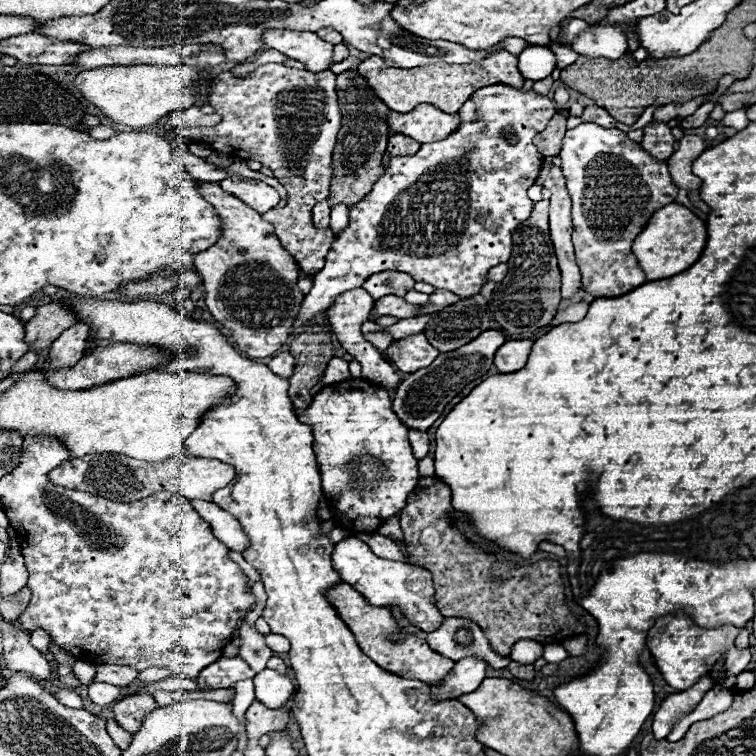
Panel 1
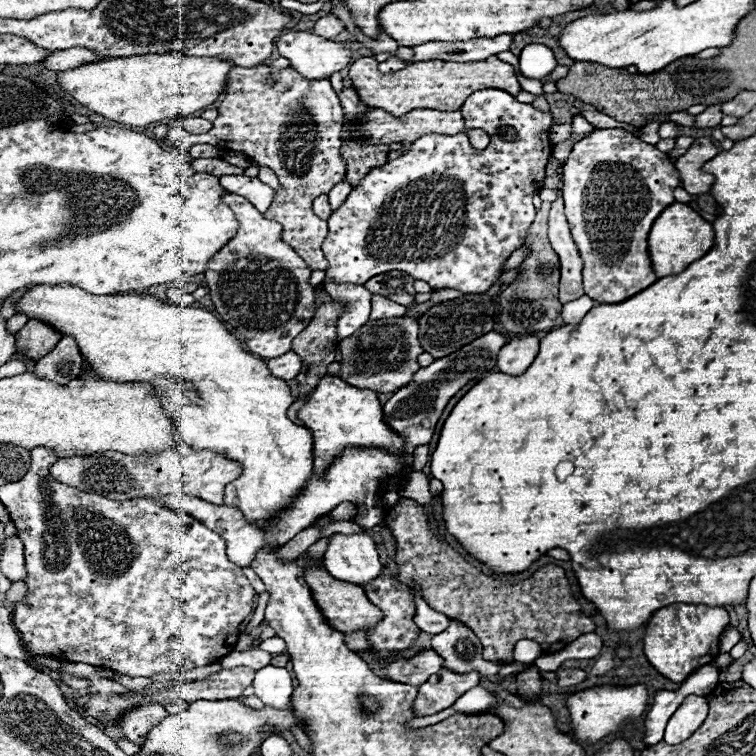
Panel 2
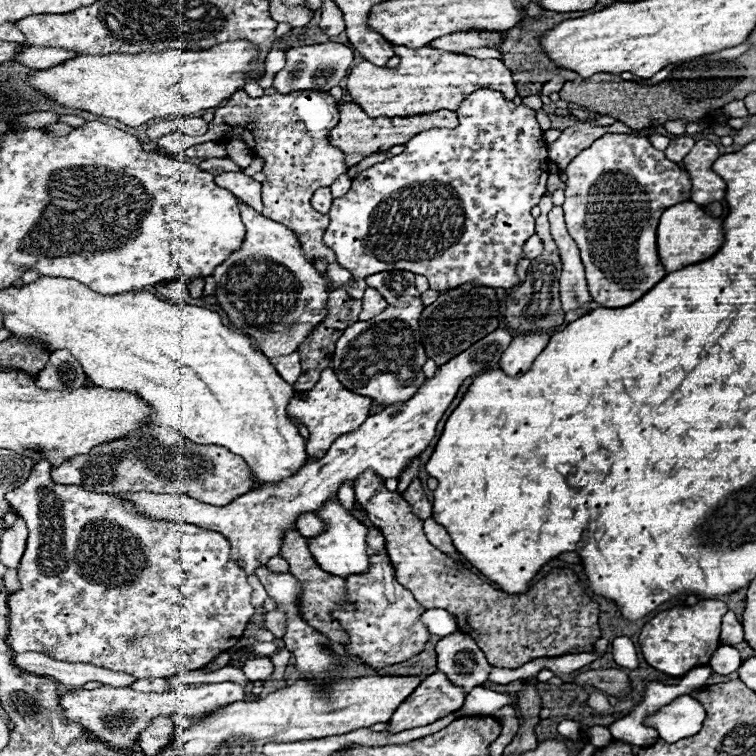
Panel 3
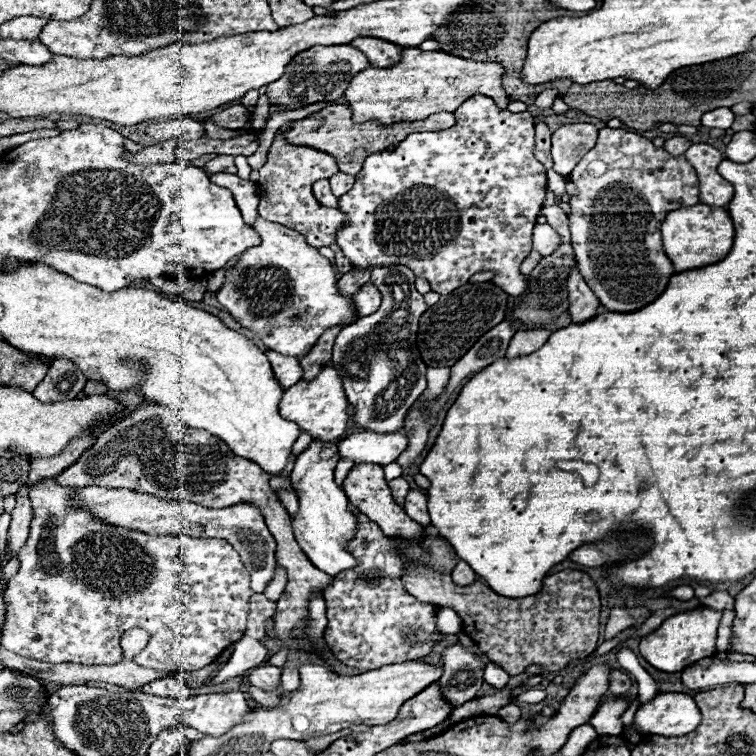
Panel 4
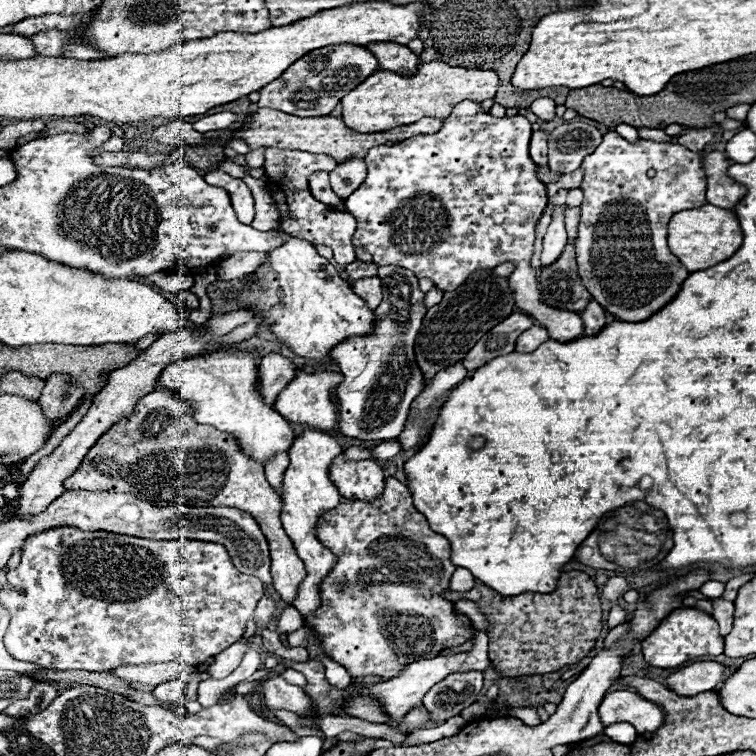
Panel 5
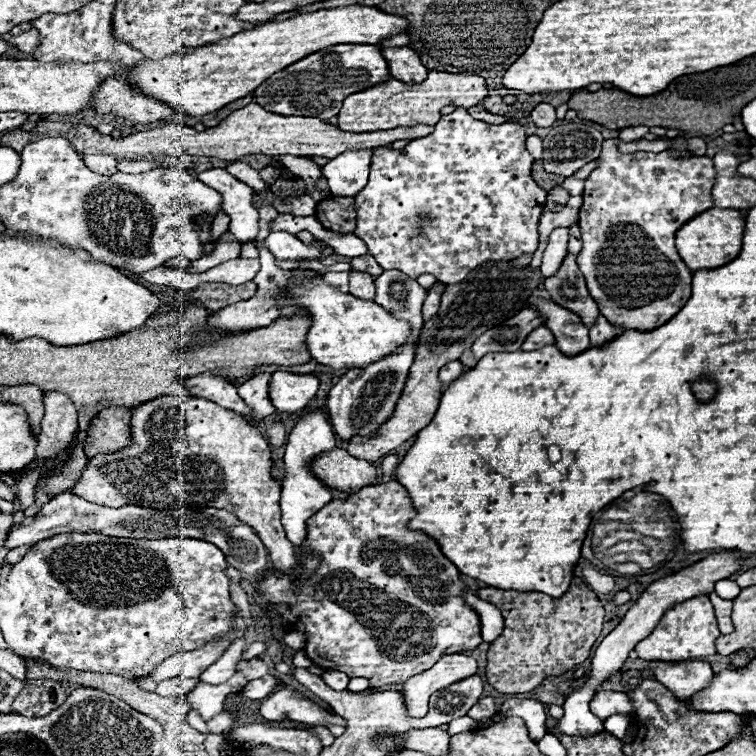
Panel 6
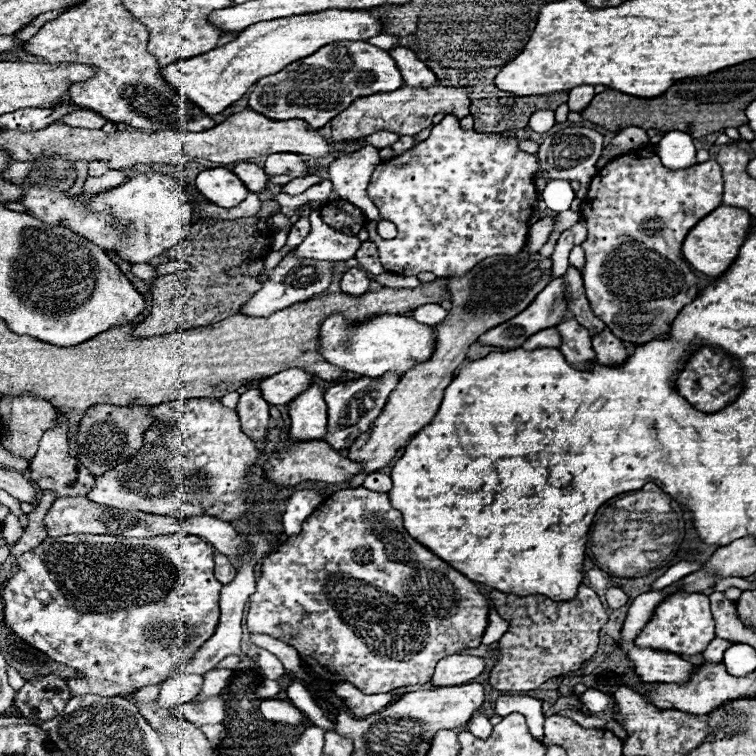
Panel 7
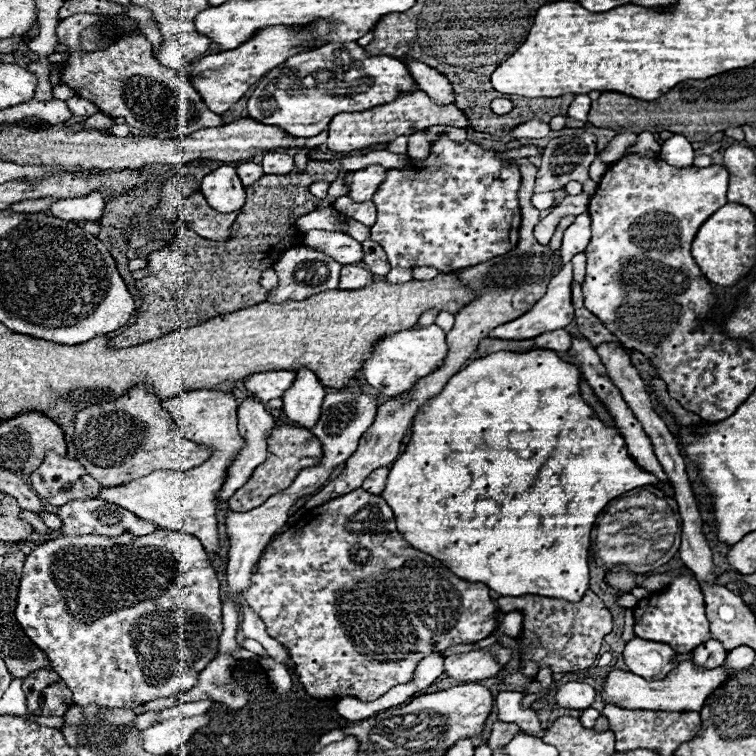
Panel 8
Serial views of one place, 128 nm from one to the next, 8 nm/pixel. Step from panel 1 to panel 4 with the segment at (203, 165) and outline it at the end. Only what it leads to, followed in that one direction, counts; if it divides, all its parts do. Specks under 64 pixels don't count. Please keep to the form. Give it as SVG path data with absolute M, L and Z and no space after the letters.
M216 156L212 158L206 166L206 172L216 174L216 172L228 172L228 174L236 174L236 166L234 166L234 156Z

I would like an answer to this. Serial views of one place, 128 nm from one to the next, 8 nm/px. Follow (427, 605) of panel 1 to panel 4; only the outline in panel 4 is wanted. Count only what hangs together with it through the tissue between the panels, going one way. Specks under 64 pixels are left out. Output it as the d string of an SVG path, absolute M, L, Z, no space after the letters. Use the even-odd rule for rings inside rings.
M312 440L310 446L296 456L294 470L290 474L300 502L296 516L292 516L296 542L300 544L308 560L330 576L336 576L338 572L356 566L356 560L346 552L346 542L354 536L356 518L348 510L348 498L344 490L334 482L334 468L338 460L338 446L334 442ZM440 608L436 612L436 626L444 634L458 634L462 630L462 620L452 608Z

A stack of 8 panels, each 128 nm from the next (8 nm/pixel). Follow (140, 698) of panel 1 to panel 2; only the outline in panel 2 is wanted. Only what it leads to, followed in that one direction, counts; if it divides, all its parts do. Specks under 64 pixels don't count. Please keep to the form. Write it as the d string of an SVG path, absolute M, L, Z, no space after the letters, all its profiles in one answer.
M146 704L126 712L120 720L120 728L130 742L142 746L146 742L146 736L150 734L150 728L154 728L154 724L160 724L166 716L168 716L168 710L164 706Z

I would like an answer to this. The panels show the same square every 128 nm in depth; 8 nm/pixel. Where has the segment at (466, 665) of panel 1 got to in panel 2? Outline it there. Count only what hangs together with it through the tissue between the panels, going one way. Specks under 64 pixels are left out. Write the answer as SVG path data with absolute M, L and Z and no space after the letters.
M442 668L442 672L436 672L428 678L426 684L418 688L418 696L412 704L414 714L420 716L432 716L446 708L450 708L464 692L480 684L480 674L456 674L452 670Z

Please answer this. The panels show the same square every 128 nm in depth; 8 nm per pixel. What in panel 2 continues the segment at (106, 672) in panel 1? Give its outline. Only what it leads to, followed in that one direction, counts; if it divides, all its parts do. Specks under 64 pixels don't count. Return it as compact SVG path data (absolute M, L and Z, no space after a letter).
M116 674L116 682L120 682L122 686L126 686L130 690L146 690L152 686L150 678L128 678L128 676L120 676L120 674Z

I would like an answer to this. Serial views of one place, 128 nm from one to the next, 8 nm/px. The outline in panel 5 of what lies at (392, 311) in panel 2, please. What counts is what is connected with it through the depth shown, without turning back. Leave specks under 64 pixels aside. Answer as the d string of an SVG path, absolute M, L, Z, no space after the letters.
M366 278L366 280L356 280L352 284L354 292L366 300L366 304L374 310L382 302L382 292L380 292L380 278Z

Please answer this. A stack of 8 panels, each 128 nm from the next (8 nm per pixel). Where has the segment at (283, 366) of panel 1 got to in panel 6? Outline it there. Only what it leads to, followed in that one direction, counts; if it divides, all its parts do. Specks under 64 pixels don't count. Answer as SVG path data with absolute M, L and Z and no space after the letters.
M262 372L238 388L242 400L252 408L252 414L248 418L248 424L252 426L258 426L266 416L276 412L276 408L270 404L268 398L268 382L270 382L270 374Z

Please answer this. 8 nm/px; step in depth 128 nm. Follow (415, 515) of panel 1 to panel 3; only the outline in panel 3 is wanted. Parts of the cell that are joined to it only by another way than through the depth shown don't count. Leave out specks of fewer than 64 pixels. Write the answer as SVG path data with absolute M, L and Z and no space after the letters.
M366 472L358 476L358 480L354 480L354 496L356 504L366 510L368 520L382 530L398 582L408 588L424 608L444 608L452 612L458 618L458 628L476 640L492 666L514 670L534 658L556 658L594 650L600 638L598 602L586 594L572 570L554 568L526 594L506 594L470 570L456 570L456 562L426 540L422 520L412 514L408 502L398 492L386 490L378 474Z

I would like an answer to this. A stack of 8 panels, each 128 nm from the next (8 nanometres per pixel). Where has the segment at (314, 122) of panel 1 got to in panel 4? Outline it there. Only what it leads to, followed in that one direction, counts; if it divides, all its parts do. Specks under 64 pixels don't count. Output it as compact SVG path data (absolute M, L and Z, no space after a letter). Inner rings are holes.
M280 128L274 142L272 142L267 154L267 161L260 170L260 216L264 220L288 226L300 234L304 234L308 238L308 244L314 248L322 248L328 246L336 252L336 268L340 274L346 274L352 270L350 260L346 260L346 256L342 256L342 250L336 244L336 228L342 228L342 224L346 222L346 216L342 212L338 212L336 208L326 210L318 204L318 200L314 200L312 196L312 184L320 178L330 178L334 172L338 172L336 160L320 150L308 148L308 146L294 146L294 144L286 144L282 132L286 130ZM166 140L166 142L160 142L158 146L142 148L138 154L126 152L126 160L134 160L138 164L164 164L164 162L174 162L176 146L178 146L178 140Z

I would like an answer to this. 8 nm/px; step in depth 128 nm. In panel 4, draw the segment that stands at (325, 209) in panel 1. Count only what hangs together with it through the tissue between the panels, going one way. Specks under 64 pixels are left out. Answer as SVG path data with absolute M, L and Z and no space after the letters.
M316 180L314 182L314 196L322 206L330 206L330 208L336 208L336 204L340 200L338 196L332 194L328 180Z

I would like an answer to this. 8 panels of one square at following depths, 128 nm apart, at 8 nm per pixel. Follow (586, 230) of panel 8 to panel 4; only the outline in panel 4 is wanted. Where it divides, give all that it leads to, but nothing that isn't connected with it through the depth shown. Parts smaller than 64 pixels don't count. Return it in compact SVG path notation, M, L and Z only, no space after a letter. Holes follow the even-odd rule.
M553 169L546 171L547 176L547 188L555 193L558 198L565 193L565 181L562 176L558 173L554 172ZM536 224L532 235L532 248L542 256L551 255L560 246L560 236L550 225Z

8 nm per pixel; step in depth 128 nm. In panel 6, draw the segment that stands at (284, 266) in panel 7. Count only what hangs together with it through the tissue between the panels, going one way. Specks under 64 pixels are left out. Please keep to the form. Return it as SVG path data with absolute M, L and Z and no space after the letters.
M258 246L258 252L260 252L260 264L262 264L262 268L260 268L260 272L254 278L256 284L258 284L256 294L250 300L242 300L238 304L222 308L220 312L216 312L216 314L212 314L208 318L208 324L212 328L216 328L220 334L248 332L248 330L254 330L254 328L260 328L260 326L268 326L272 320L278 318L278 314L282 310L282 300L286 296L286 284L290 284L290 276L294 276L294 272L278 268L276 262L274 262L274 256L270 254L270 250L266 246Z

